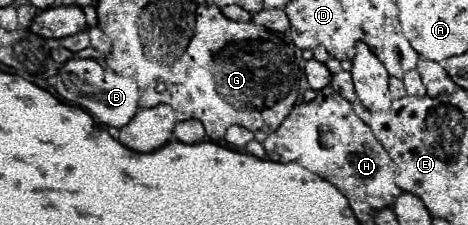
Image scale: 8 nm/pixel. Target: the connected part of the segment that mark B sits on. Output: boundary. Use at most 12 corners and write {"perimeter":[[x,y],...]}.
{"perimeter":[[71,59],[57,93],[121,129],[139,85],[95,59]]}

